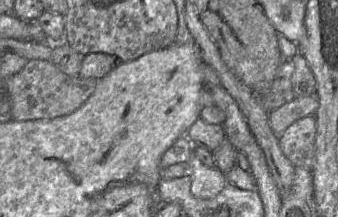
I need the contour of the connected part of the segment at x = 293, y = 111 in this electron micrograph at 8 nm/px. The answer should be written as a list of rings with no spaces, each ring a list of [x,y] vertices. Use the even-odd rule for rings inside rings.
[[[316,94],[295,97],[281,107],[269,112],[269,124],[273,132],[279,136],[295,121],[312,115],[317,111],[319,102]]]

